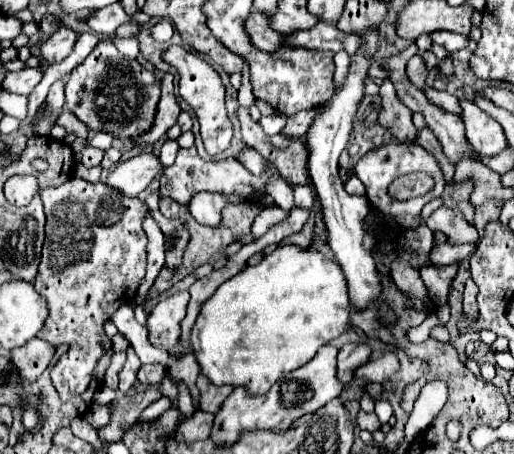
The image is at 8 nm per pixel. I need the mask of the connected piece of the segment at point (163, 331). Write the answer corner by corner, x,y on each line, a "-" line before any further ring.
181,291
159,301
147,317
149,341
159,349
169,349
179,341
179,325
187,313
189,291

